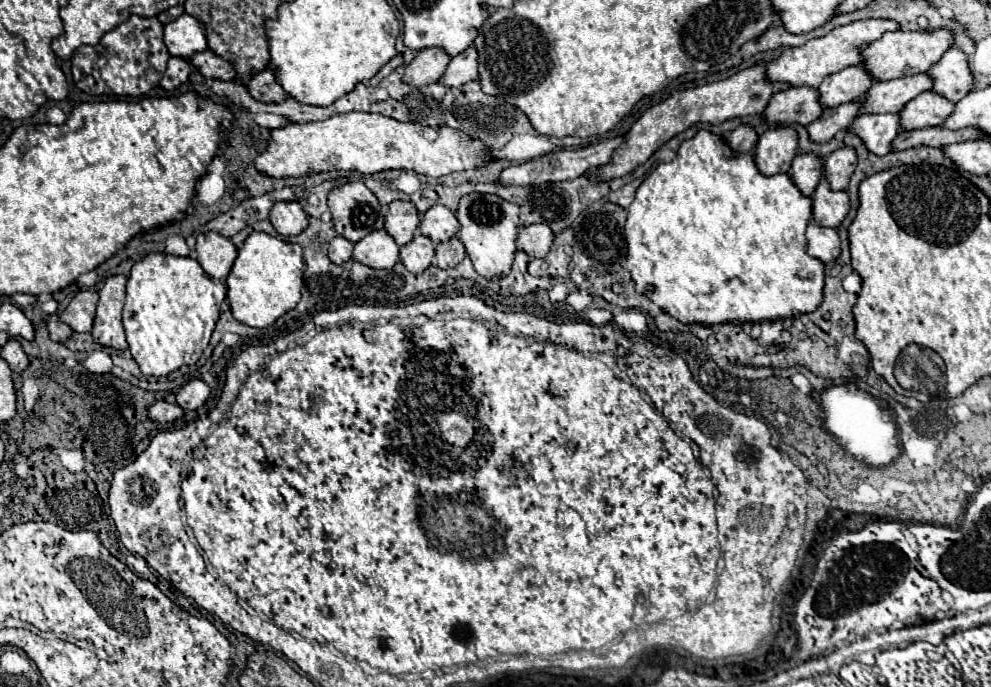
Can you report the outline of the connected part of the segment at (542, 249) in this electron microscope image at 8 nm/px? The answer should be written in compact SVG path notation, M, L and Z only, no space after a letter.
M531 224L519 226L517 248L527 252L531 258L545 258L553 244L553 232L549 224Z

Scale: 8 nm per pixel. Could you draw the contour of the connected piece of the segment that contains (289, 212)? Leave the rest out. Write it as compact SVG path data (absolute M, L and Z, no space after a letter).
M297 200L277 202L269 214L269 220L281 236L297 236L309 226L309 216Z

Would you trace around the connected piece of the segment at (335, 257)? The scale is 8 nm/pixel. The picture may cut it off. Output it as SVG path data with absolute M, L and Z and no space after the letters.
M337 234L329 242L329 260L333 260L335 264L345 264L347 260L351 260L351 254L353 254L353 242L345 240L341 234Z

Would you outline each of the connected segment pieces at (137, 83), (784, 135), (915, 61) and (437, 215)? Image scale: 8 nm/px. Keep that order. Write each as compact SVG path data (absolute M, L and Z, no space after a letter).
M131 15L121 26L107 32L95 46L79 46L73 52L73 82L87 94L115 94L143 98L165 74L171 54L163 42L163 24L154 17Z
M775 126L759 136L753 152L759 170L765 176L789 172L793 158L799 154L797 130L791 126Z
M937 28L929 32L885 32L885 36L873 44L869 44L863 52L863 62L875 80L893 80L905 78L913 74L927 72L939 58L953 46L955 34L949 28Z
M443 204L431 206L419 224L419 230L425 236L429 236L435 244L453 238L459 232L459 228L461 228L461 224L459 224L457 216Z

